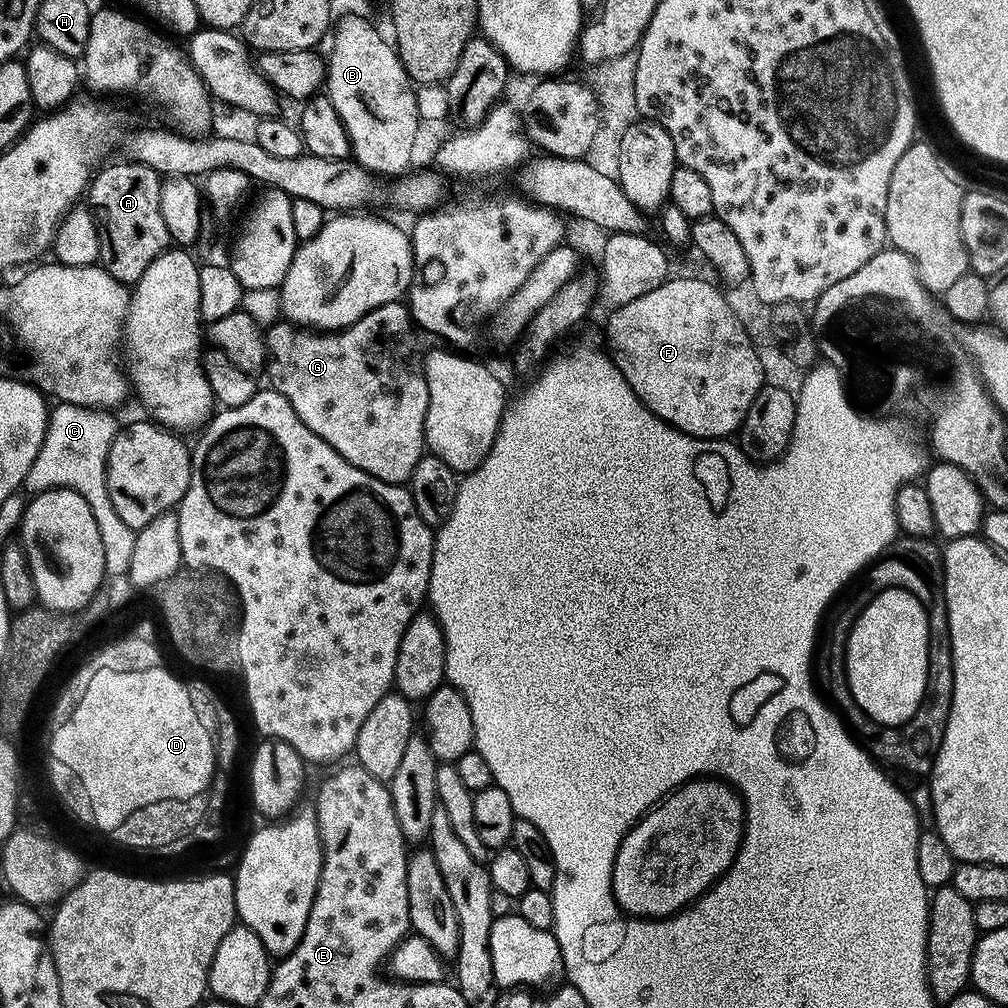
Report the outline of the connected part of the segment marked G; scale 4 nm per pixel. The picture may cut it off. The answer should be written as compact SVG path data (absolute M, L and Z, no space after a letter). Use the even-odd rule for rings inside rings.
M404 302L382 305L381 308L363 317L355 326L343 328L340 331L294 331L298 332L288 332L277 344L274 344L274 351L270 356L270 371L272 370L272 380L276 383L273 384L275 391L283 394L286 402L290 402L290 406L294 406L298 418L302 418L302 422L306 422L306 426L310 426L310 430L314 430L314 434L318 434L318 438L322 438L330 446L334 446L334 450L338 450L338 454L342 454L342 458L346 458L346 462L358 466L358 470L365 477L373 476L387 484L407 485L412 478L414 466L426 452L424 423L428 409L428 372L424 368L426 347L424 348L423 338L425 339L425 337L412 318L411 307Z

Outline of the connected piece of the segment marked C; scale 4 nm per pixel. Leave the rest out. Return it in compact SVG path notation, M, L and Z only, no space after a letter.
M66 402L57 403L49 411L47 434L44 436L38 457L30 466L22 485L27 495L47 492L54 488L68 488L86 499L90 514L98 526L102 537L102 558L104 570L109 577L127 577L130 570L130 557L134 554L134 538L137 529L122 522L114 502L110 502L109 488L105 482L105 466L108 464L109 448L118 431L115 416L107 409L80 407Z

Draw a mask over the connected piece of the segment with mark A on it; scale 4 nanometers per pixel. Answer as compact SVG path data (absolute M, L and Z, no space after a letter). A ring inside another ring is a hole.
M105 163L93 175L86 189L86 206L91 210L98 230L99 267L108 271L110 278L119 284L134 286L138 278L142 278L146 266L169 247L170 241L166 222L162 222L160 173L145 164L123 163Z

